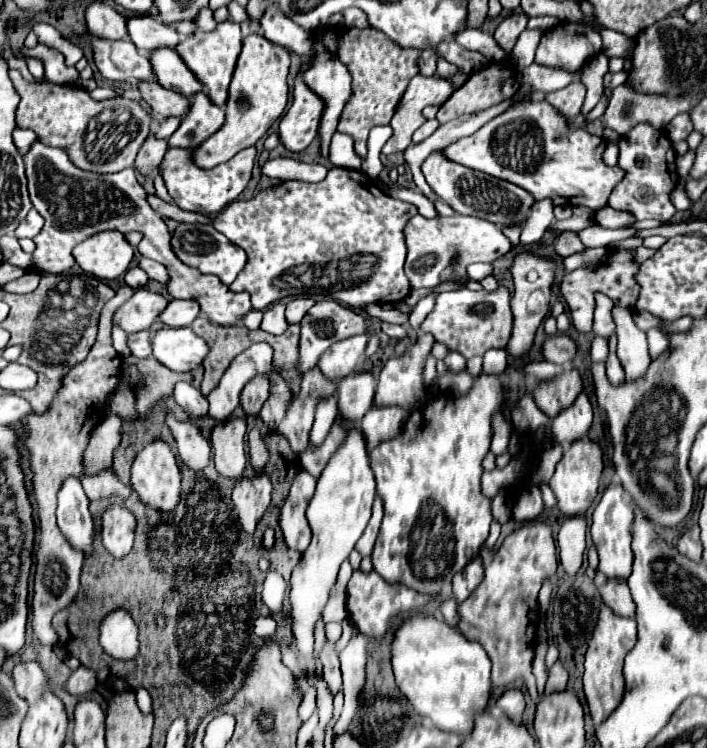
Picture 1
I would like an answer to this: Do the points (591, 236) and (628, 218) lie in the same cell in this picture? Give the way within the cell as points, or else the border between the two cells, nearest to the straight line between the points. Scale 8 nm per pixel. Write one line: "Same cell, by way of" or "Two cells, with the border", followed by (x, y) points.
Two cells, with the border (595, 223), (598, 226), (601, 226), (602, 228), (607, 228), (607, 230), (620, 230), (627, 227)

